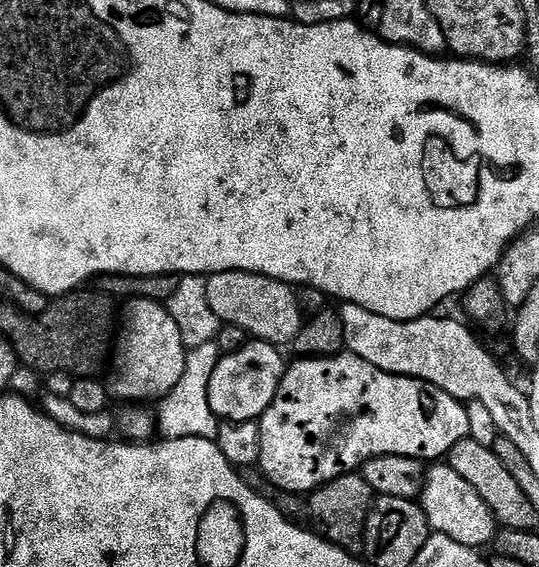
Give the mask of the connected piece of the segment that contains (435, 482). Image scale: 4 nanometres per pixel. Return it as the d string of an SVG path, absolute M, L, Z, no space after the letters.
M446 463L433 464L427 470L418 504L426 515L428 528L432 533L446 535L454 539L454 543L462 543L462 547L480 551L483 550L483 545L488 545L491 541L493 544L497 540L496 516L492 514L490 507L486 507L482 495L478 495L478 491L474 491L474 487L470 487L470 483L466 483L466 479L462 479L462 475L458 475L458 471L454 471Z

